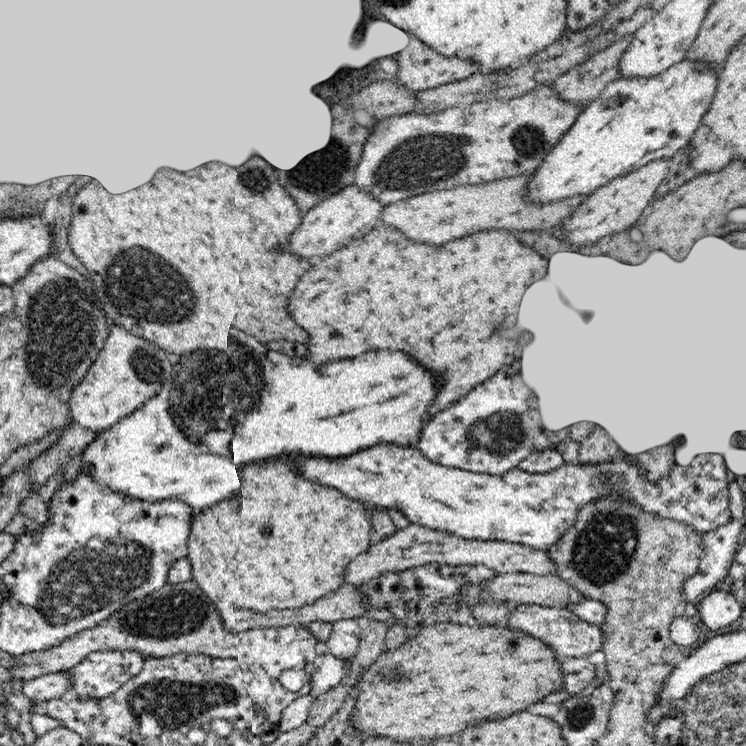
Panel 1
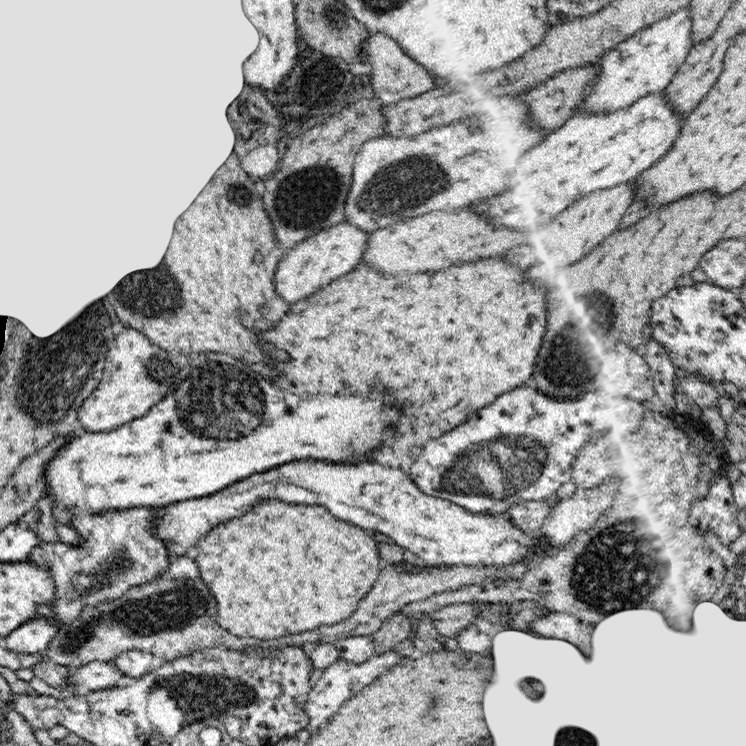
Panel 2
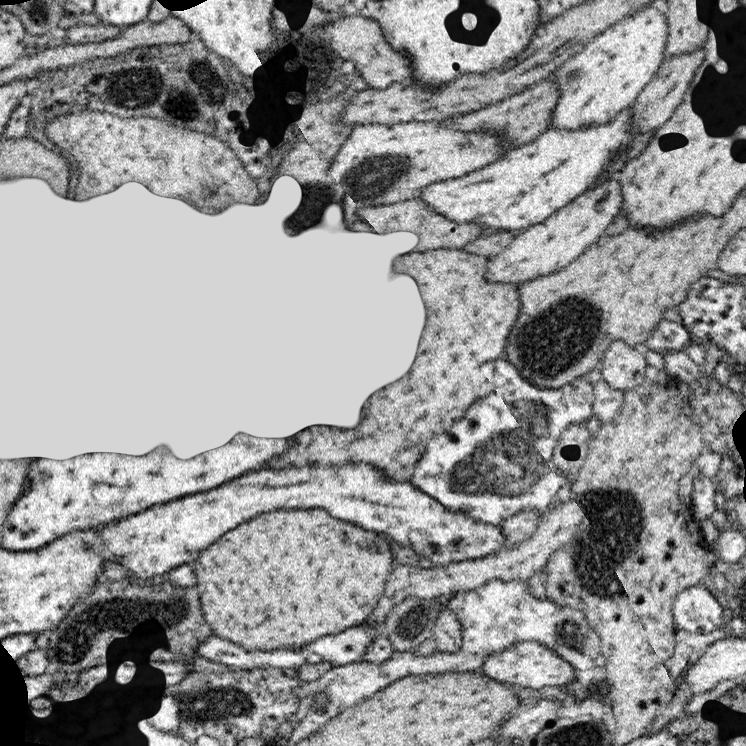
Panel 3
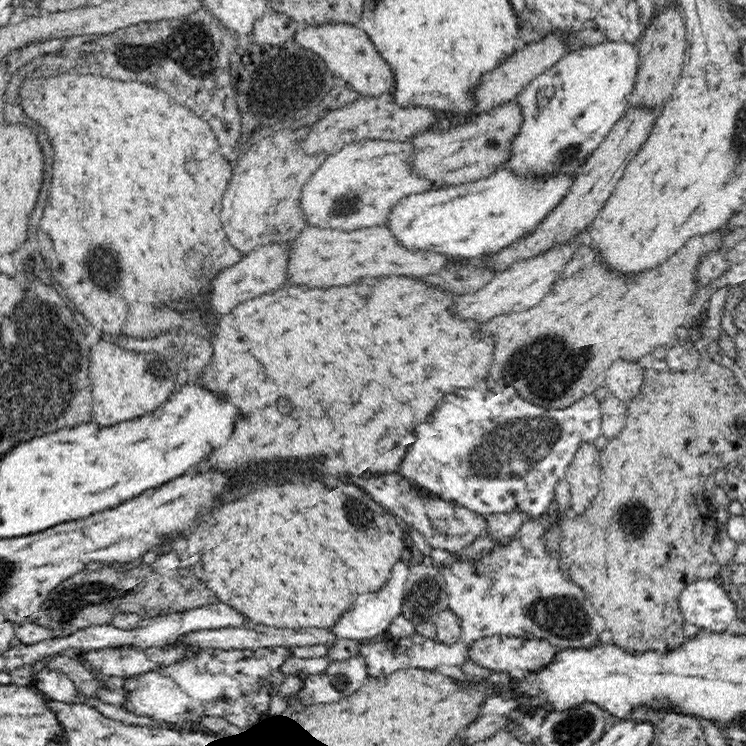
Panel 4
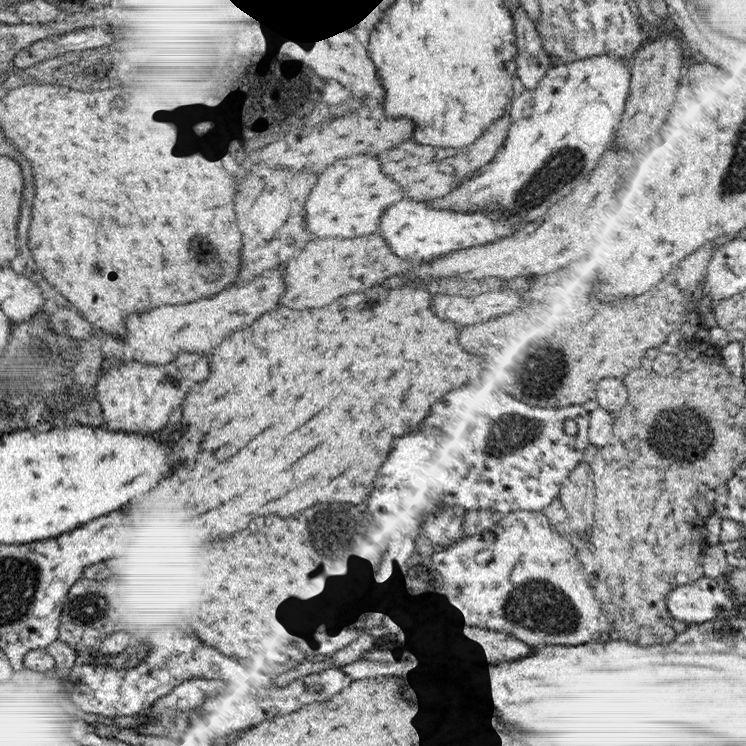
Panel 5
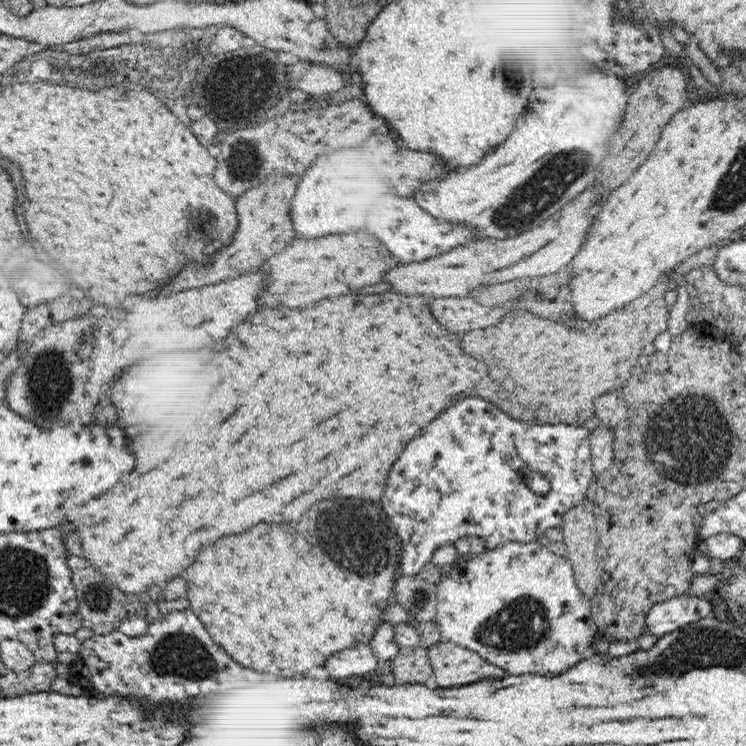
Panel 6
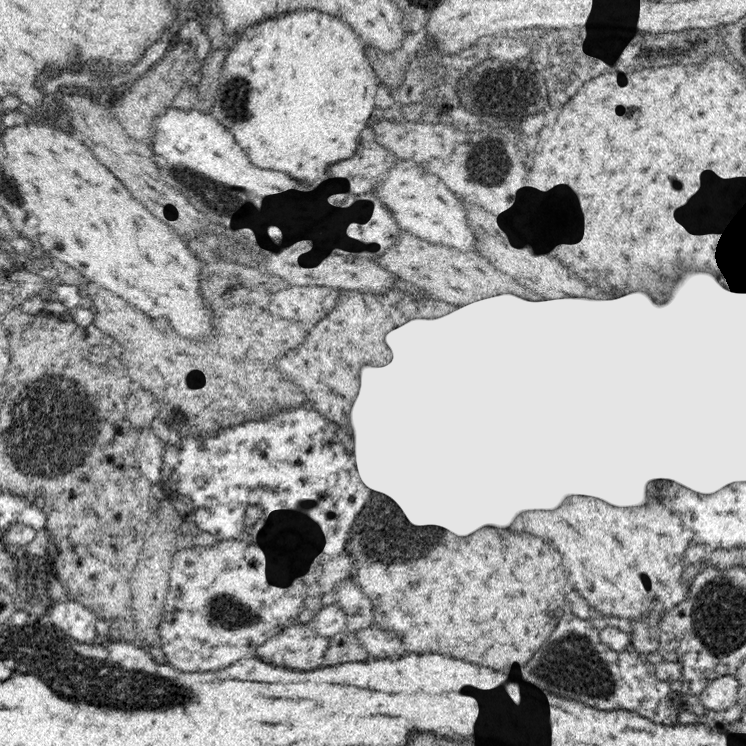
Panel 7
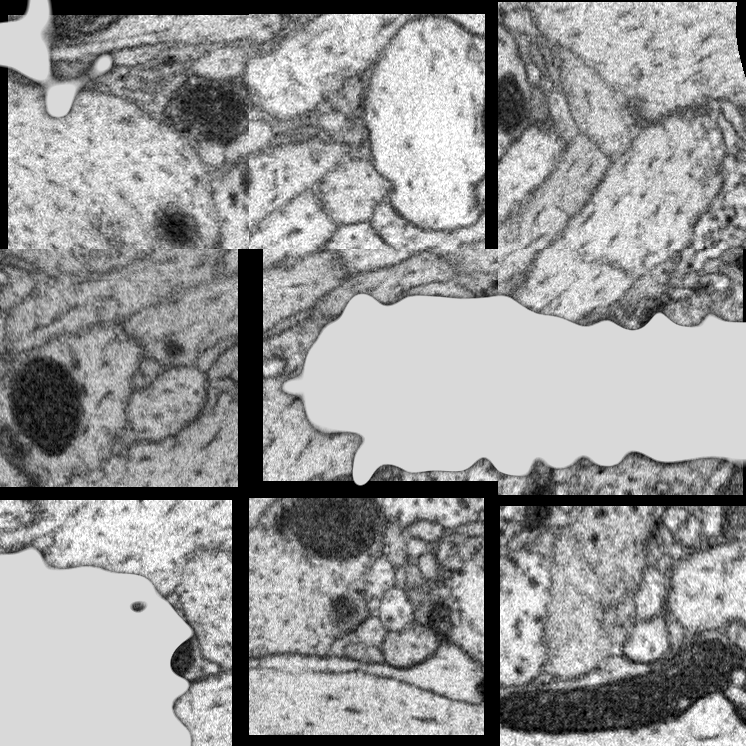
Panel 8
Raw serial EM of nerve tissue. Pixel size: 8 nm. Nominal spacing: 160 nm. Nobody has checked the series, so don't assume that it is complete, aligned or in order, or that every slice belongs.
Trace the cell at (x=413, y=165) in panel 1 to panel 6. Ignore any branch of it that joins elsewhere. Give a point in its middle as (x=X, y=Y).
(x=335, y=195)

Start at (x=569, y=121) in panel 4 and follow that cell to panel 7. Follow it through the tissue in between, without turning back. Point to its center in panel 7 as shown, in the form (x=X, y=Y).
(x=197, y=156)

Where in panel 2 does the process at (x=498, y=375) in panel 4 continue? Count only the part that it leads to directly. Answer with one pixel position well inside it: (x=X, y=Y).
(x=611, y=294)

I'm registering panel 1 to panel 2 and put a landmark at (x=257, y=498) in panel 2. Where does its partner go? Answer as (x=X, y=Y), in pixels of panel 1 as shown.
(x=248, y=477)

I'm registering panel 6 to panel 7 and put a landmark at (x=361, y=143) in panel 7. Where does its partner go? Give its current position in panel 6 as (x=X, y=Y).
(x=376, y=136)

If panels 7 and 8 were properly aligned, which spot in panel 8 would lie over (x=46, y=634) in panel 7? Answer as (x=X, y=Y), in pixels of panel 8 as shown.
(x=685, y=646)

